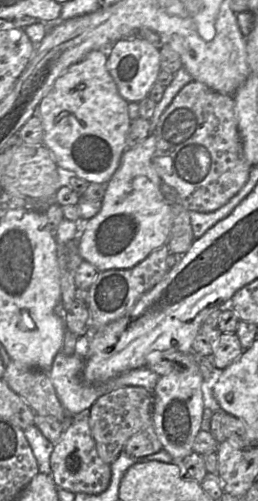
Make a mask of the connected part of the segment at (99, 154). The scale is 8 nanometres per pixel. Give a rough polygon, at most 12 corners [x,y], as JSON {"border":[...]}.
{"border":[[89,52],[37,107],[59,169],[107,183],[131,120]]}

